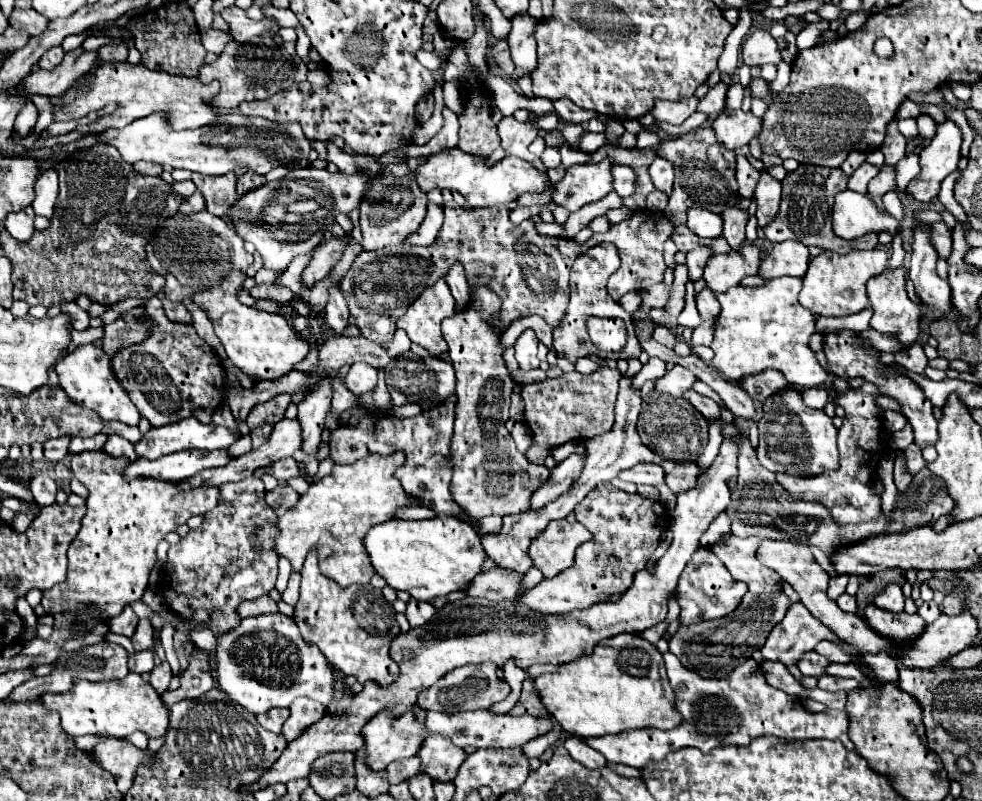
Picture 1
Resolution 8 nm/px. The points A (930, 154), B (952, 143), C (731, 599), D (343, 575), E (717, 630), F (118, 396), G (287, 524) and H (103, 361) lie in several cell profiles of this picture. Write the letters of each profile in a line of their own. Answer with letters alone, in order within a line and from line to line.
A B
C
D G
E
F H

